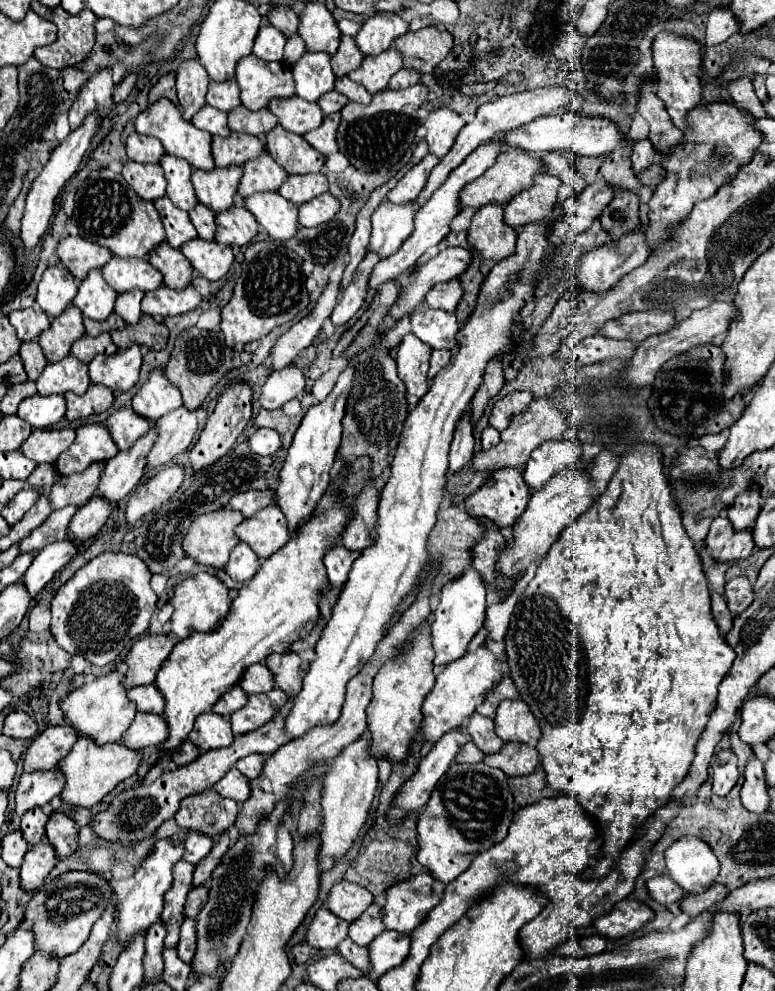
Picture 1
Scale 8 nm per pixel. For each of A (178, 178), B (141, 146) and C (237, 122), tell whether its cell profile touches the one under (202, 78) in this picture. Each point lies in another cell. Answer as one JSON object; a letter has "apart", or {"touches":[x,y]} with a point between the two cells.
{"A":"apart","B":"apart","C":"apart"}

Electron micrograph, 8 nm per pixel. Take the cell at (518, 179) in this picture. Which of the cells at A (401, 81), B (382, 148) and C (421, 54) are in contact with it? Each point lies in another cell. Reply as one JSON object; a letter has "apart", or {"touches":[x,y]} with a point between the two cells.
{"A":"apart","B":"apart","C":"apart"}

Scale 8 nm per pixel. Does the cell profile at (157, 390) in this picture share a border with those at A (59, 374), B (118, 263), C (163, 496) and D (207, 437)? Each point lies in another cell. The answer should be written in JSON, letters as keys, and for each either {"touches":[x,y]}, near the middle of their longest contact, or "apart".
{"A":"apart","B":"apart","C":"apart","D":"apart"}

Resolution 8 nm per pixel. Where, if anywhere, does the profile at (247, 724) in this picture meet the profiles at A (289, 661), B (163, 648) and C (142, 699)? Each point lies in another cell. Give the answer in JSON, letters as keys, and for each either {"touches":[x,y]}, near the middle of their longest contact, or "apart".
{"A":{"touches":[282,690]},"B":"apart","C":"apart"}

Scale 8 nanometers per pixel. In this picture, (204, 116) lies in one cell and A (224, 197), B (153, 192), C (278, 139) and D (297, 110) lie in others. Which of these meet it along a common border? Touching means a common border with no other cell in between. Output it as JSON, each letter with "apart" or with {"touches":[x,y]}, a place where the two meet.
{"A":"apart","B":"apart","C":"apart","D":"apart"}

